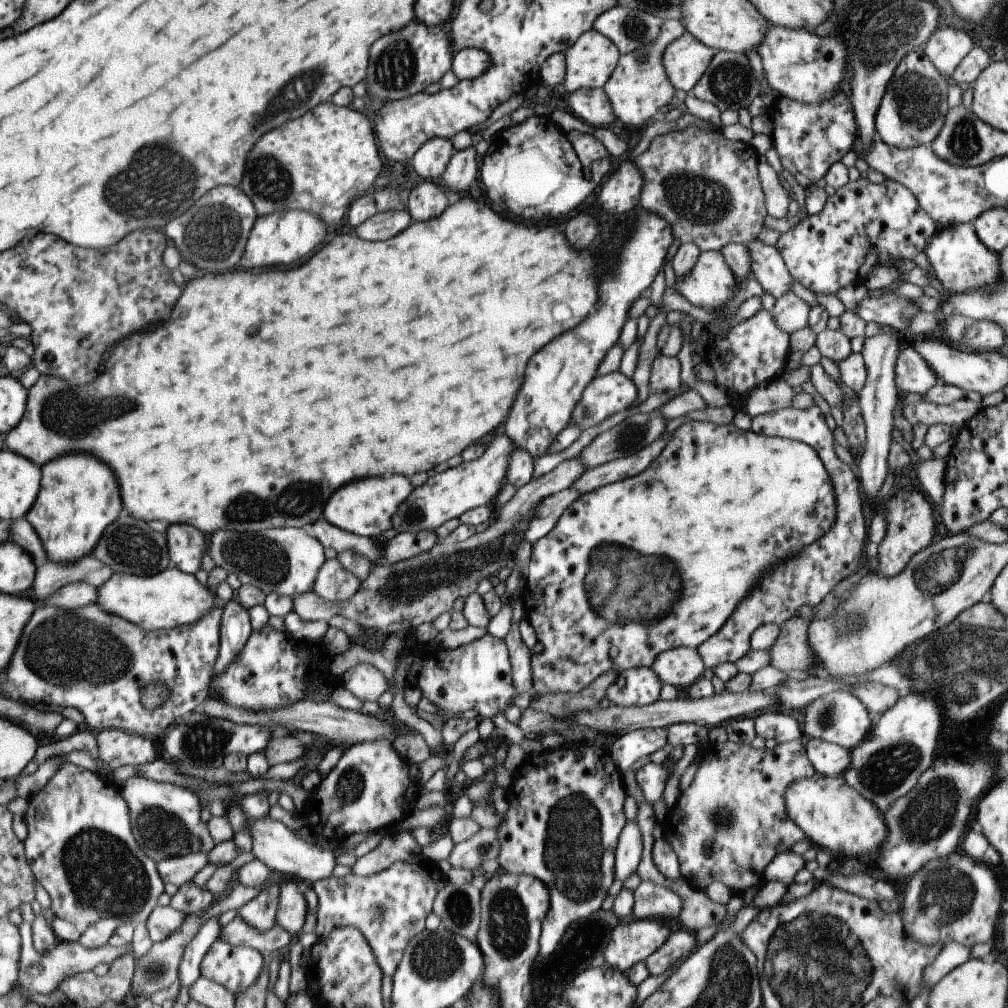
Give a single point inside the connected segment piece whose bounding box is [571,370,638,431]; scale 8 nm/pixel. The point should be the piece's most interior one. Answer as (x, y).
(606, 395)

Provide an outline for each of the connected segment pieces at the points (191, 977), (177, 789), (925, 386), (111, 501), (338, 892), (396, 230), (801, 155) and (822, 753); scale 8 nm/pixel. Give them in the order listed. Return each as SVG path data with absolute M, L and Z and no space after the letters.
M212 918L198 930L196 938L186 946L179 966L180 989L175 1002L185 1005L190 1002L188 988L201 977L200 965L202 959L207 950L210 950L212 942L221 936L222 929L218 918Z
M131 776L118 786L120 796L130 810L130 828L142 849L156 863L190 852L210 852L216 845L207 823L202 822L202 804L198 795L182 786Z
M910 346L898 354L895 373L896 386L902 393L922 396L940 383L926 360Z
M78 454L78 456L62 456L62 460L54 460L54 462L50 460L41 467L39 493L34 501L34 506L28 511L25 518L32 524L36 534L40 536L48 561L72 564L88 554L92 555L92 550L100 542L104 530L118 518L120 510L122 510L122 504L120 504L114 474L106 466L102 466L102 462L94 460L92 456Z
M419 855L373 875L349 873L316 881L312 884L319 902L315 934L321 939L338 926L358 928L368 940L383 976L393 978L408 942L425 929L426 917L433 912L436 895L445 883L442 873L437 862Z
M407 209L380 212L356 226L356 234L370 242L388 240L406 230L413 221Z
M843 91L834 93L832 100L824 100L820 104L802 104L779 96L774 105L768 108L768 114L773 122L773 130L770 134L772 145L778 152L783 169L787 169L804 189L824 178L830 167L840 162L842 156L852 150L852 144L857 138L858 128L852 103L849 95Z
M809 739L805 744L808 760L821 775L842 776L851 765L851 752L837 744Z

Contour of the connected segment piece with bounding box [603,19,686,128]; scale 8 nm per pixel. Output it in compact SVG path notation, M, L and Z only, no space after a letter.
M666 19L660 26L658 38L652 44L640 46L636 51L620 56L618 66L614 68L610 80L606 82L603 89L612 104L612 114L622 127L643 128L666 110L672 96L676 94L676 89L666 76L662 57L668 44L680 38L685 31L681 21Z

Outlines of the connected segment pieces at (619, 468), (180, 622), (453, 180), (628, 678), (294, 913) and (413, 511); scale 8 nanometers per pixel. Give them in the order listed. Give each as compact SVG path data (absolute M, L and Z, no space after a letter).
M660 435L654 442L650 443L650 446L646 446L628 458L613 460L584 470L584 474L572 484L572 490L578 490L583 495L607 484L640 474L662 454L668 438L668 436Z
M167 567L166 570L152 576L113 572L112 576L97 589L96 603L102 606L102 610L120 616L147 631L194 624L218 605L215 593L207 586L202 586L194 573L185 573L178 567Z
M474 144L453 152L452 158L441 176L446 187L452 190L448 196L460 194L469 187L470 183L476 180L476 174L478 174L476 154Z
M652 667L628 669L617 673L616 682L606 691L606 698L610 700L610 704L616 706L644 706L661 698L662 685Z
M293 878L285 879L280 884L280 898L276 911L276 922L297 938L303 933L307 911L304 898L304 884Z
M496 436L486 447L484 454L472 462L463 462L428 478L426 483L410 492L398 512L392 516L391 528L399 533L426 532L437 530L442 524L459 518L467 510L490 504L506 484L506 468L510 454L515 450L514 442L508 436Z

